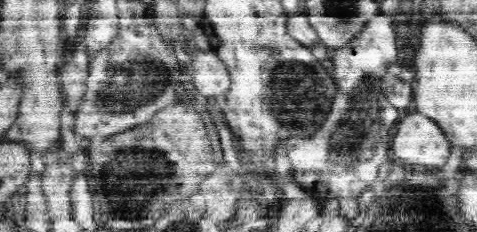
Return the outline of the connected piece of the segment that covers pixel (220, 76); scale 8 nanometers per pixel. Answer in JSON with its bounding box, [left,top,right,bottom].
[192,50,230,95]

